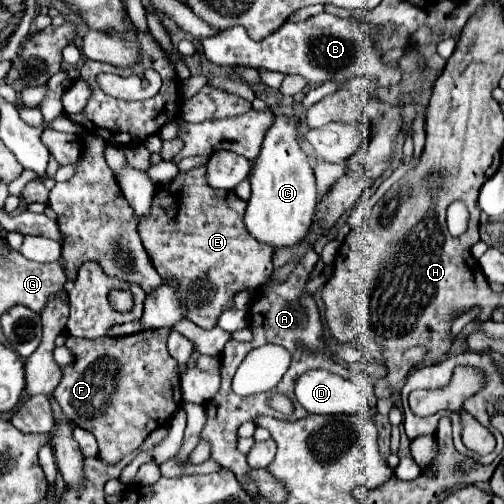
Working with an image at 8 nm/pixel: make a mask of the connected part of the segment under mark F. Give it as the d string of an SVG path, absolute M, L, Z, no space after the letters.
M144 330L124 338L108 338L100 336L98 340L86 338L66 338L66 348L74 354L74 364L62 366L62 380L54 390L54 396L64 412L76 426L88 430L98 440L98 458L104 464L118 464L122 456L136 452L146 436L168 422L178 410L178 394L180 394L180 376L178 364L172 360L166 348L170 330Z

